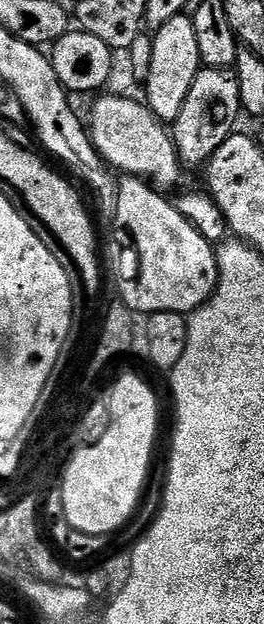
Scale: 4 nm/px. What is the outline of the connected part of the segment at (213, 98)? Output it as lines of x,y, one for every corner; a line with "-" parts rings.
203,67
192,82
192,90
188,90
188,98
184,98
180,114
172,122
174,148
178,151
179,161
186,166
205,165
235,131
234,123
241,112
240,86
233,71
229,68

